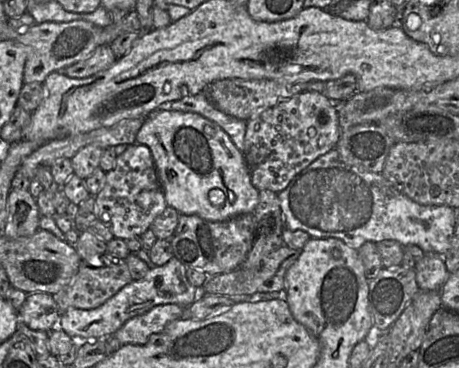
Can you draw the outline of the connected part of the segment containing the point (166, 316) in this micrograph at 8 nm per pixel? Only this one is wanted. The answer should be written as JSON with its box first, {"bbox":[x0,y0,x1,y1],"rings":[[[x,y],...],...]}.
{"bbox":[110,304,185,346],"rings":[[[177,304],[158,305],[128,320],[110,337],[115,338],[120,346],[142,345],[152,335],[162,332],[168,324],[180,319],[184,313],[185,308]]]}

